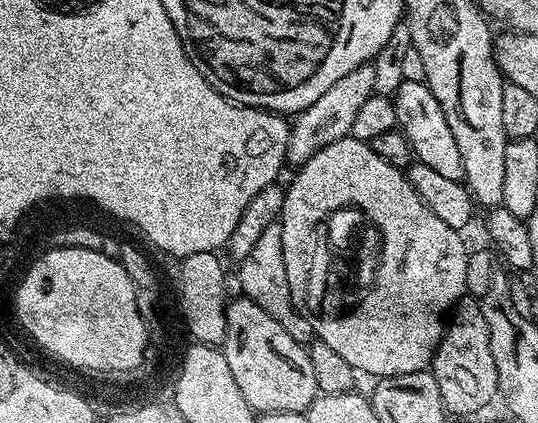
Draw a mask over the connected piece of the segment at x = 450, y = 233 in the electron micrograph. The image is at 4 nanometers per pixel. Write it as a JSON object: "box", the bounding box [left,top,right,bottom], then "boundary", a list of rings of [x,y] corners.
{"box":[313,137,468,377],"boundary":[[[347,137],[341,139],[340,141],[332,141],[332,145],[328,145],[327,147],[322,147],[318,150],[318,152],[314,155],[313,159],[318,162],[318,218],[323,218],[325,215],[330,215],[336,209],[340,209],[341,207],[347,207],[348,205],[354,205],[359,207],[362,210],[363,215],[366,216],[367,219],[370,220],[371,224],[376,228],[378,227],[378,231],[382,234],[382,251],[380,247],[380,254],[377,256],[376,259],[376,268],[378,267],[378,272],[374,275],[374,284],[370,287],[370,292],[367,293],[363,299],[359,298],[357,300],[356,306],[354,308],[354,312],[350,315],[350,319],[342,319],[342,323],[322,323],[318,326],[314,331],[313,334],[317,336],[319,339],[323,339],[323,341],[331,347],[331,349],[336,349],[336,353],[340,353],[340,357],[344,357],[344,361],[348,361],[348,365],[352,365],[354,367],[355,372],[361,373],[362,371],[366,375],[374,375],[373,377],[383,377],[389,375],[398,375],[398,374],[406,374],[406,373],[416,373],[417,371],[424,371],[427,370],[434,362],[434,350],[438,348],[438,342],[442,340],[442,333],[444,330],[444,316],[457,304],[458,300],[463,298],[467,294],[468,288],[466,285],[466,257],[468,254],[468,247],[465,247],[462,244],[462,235],[459,232],[452,230],[451,227],[448,225],[444,225],[444,221],[440,221],[440,217],[436,217],[436,213],[432,213],[428,208],[422,204],[422,198],[414,191],[414,187],[410,184],[410,180],[408,178],[407,172],[403,170],[401,167],[393,167],[392,165],[388,165],[388,161],[383,161],[381,157],[376,157],[376,153],[373,149],[370,148],[369,142],[363,141],[361,138],[358,137]]]}

